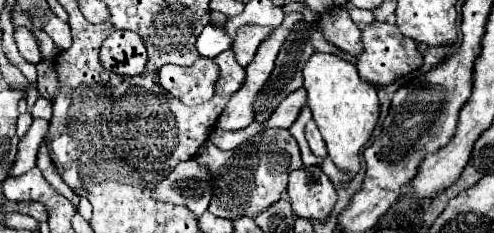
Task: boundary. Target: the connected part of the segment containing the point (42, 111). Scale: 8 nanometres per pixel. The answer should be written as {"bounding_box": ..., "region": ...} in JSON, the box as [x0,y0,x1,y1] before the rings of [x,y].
{"bounding_box":[32,96,52,121],"region":[[[39,96],[34,104],[34,109],[32,109],[33,118],[42,118],[46,121],[50,121],[52,118],[52,103],[44,97]]]}

